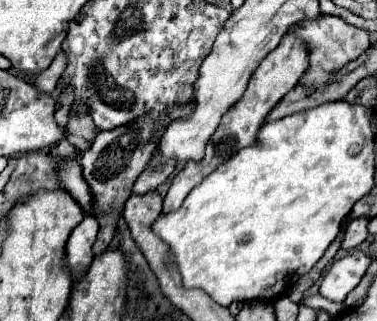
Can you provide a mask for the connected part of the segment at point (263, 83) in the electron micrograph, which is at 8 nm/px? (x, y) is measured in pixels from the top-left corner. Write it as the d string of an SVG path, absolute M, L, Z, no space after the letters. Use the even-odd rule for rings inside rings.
M284 35L280 45L266 55L266 59L258 65L258 69L254 71L248 89L244 91L242 99L236 101L222 117L216 133L210 137L208 145L206 145L206 155L200 161L188 161L184 165L184 169L172 179L172 185L168 189L168 195L164 197L164 203L182 203L186 193L196 187L198 183L202 183L218 165L222 165L226 159L230 159L232 155L238 153L238 149L242 147L250 147L258 143L258 133L262 129L262 125L266 123L268 113L280 103L280 99L296 87L298 79L302 77L302 73L308 67L308 57L306 57L306 45L300 43L296 37L292 35Z

